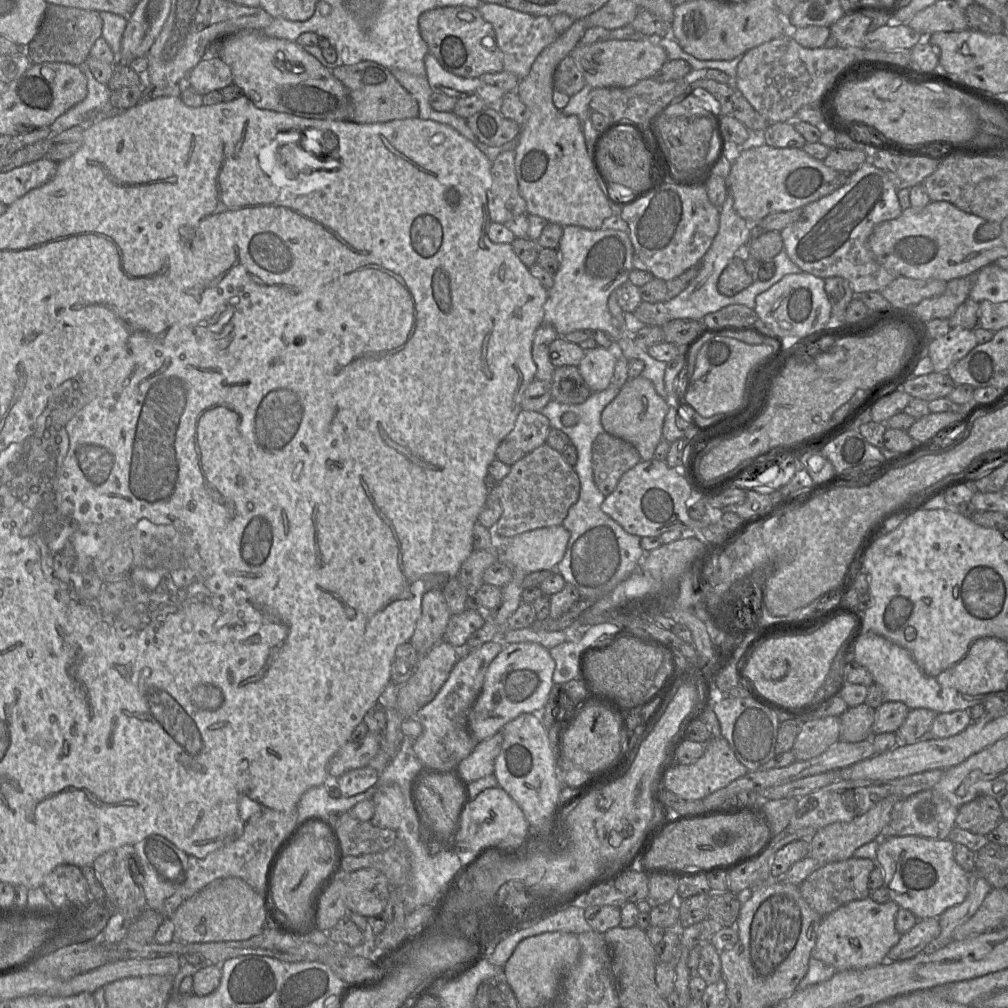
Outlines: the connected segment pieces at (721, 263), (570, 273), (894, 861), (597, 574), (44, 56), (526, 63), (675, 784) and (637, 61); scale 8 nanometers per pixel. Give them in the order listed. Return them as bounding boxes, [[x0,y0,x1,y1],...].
[[665,190,802,321],[543,226,634,340],[876,836,968,920],[540,385,647,601],[25,4,103,66],[477,3,560,80],[663,736,749,801],[570,39,668,88]]

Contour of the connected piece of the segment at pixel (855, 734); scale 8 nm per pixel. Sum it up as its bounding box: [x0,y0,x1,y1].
[840,703,876,743]

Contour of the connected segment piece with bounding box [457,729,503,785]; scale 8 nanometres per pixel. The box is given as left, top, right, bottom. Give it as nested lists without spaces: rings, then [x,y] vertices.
[[[501,729],[492,737],[479,742],[471,754],[459,762],[457,768],[467,785],[484,776],[494,774],[494,763],[502,743]]]

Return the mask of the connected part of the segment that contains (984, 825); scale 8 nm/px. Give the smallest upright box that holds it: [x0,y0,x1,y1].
[955,798,1002,835]

